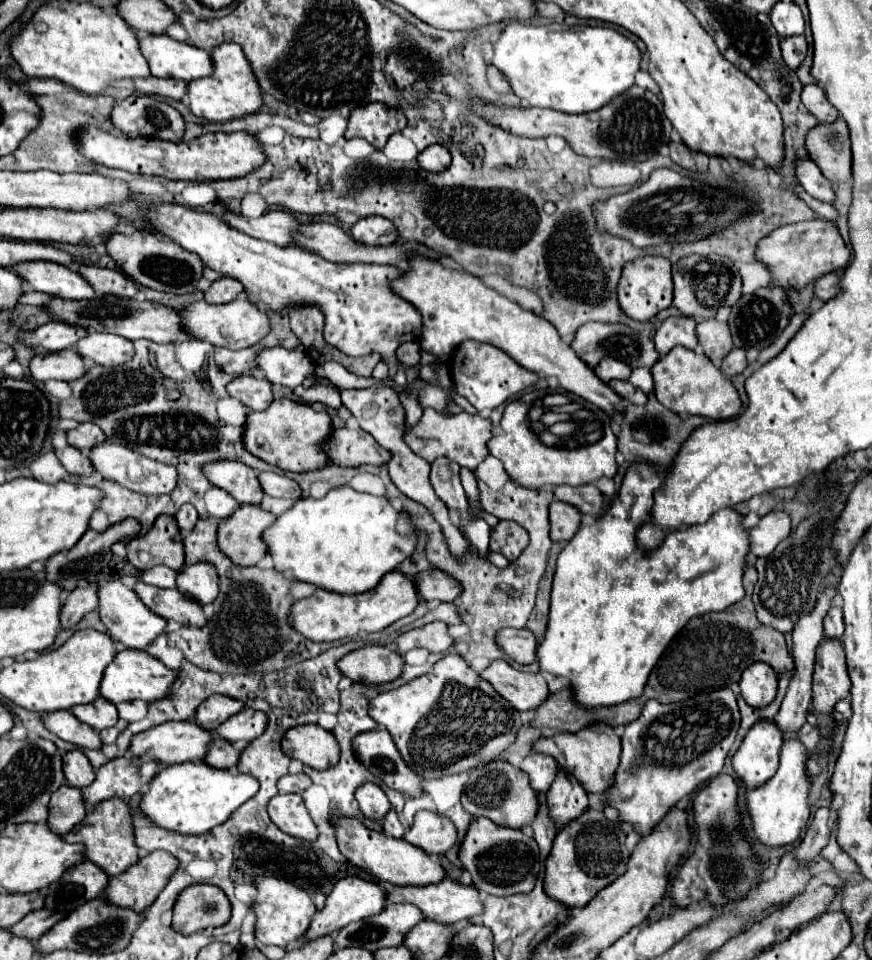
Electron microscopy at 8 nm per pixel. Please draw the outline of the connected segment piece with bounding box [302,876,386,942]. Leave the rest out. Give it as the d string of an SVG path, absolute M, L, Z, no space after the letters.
M346 876L340 882L336 882L334 890L326 898L324 908L314 914L314 920L310 922L310 932L306 932L306 936L302 936L302 940L310 942L314 938L338 932L340 928L344 928L352 922L358 922L358 920L364 920L368 916L378 914L384 906L386 906L386 888L382 888L376 882L366 882L362 878L356 878L356 876Z

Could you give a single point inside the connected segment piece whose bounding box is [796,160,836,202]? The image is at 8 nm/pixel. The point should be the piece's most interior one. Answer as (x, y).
(815, 183)

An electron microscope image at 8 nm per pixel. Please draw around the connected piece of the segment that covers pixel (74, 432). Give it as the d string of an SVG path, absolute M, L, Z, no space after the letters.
M90 422L78 424L76 428L68 430L66 436L68 436L68 444L70 444L70 446L80 448L80 450L84 450L84 452L92 450L94 446L98 446L98 444L102 444L102 442L106 440L104 432L102 432L96 424L90 424Z

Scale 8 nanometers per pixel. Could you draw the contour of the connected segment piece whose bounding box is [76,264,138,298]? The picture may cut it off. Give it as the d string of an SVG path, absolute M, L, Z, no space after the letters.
M86 264L76 266L76 270L82 272L82 276L86 276L86 280L90 280L90 286L94 286L94 290L98 294L114 294L114 296L122 296L122 298L132 298L138 292L134 280L128 278L120 270L108 270L108 268L86 266Z

